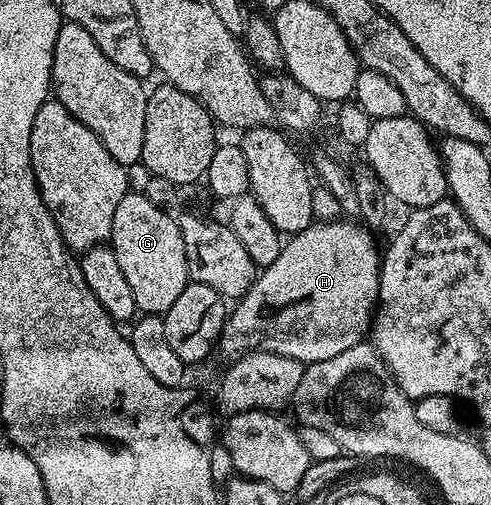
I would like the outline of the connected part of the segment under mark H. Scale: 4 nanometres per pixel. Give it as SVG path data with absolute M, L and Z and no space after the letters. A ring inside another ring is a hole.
M317 220L314 221L313 225L308 226L307 229L305 229L303 232L299 232L298 234L292 235L282 245L281 251L279 252L279 260L275 260L275 264L271 264L270 266L264 267L258 273L257 278L253 282L253 286L251 287L250 290L248 290L247 293L244 294L242 298L236 299L235 305L237 306L228 311L227 317L225 319L225 327L223 328L223 332L221 333L221 341L219 343L219 350L220 353L225 353L227 357L229 357L229 360L236 359L238 356L247 354L251 350L266 350L267 352L271 352L272 354L278 354L279 356L287 356L288 358L294 358L297 362L302 363L302 364L308 364L311 362L318 362L319 360L331 360L331 356L339 356L339 352L347 352L347 348L351 348L355 344L359 344L360 342L363 341L363 339L370 333L371 330L371 323L375 317L375 307L377 305L377 293L379 292L379 280L381 279L381 260L382 260L382 255L379 253L379 246L377 250L377 242L378 240L375 237L374 232L372 232L370 229L366 228L364 225L361 224L356 224L353 223L356 221L353 220Z

